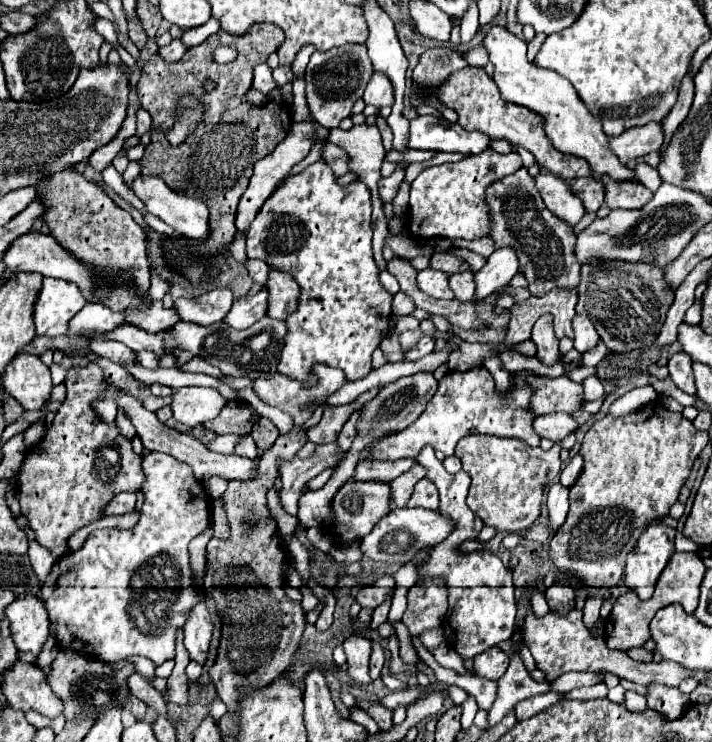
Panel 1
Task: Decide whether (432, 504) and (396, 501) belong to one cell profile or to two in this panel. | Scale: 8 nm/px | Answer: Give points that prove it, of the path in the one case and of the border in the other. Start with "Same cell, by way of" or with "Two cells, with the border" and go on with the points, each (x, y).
Two cells, with the border (407, 507), (408, 500), (410, 499), (412, 492), (414, 491), (414, 486), (422, 478), (425, 477)

